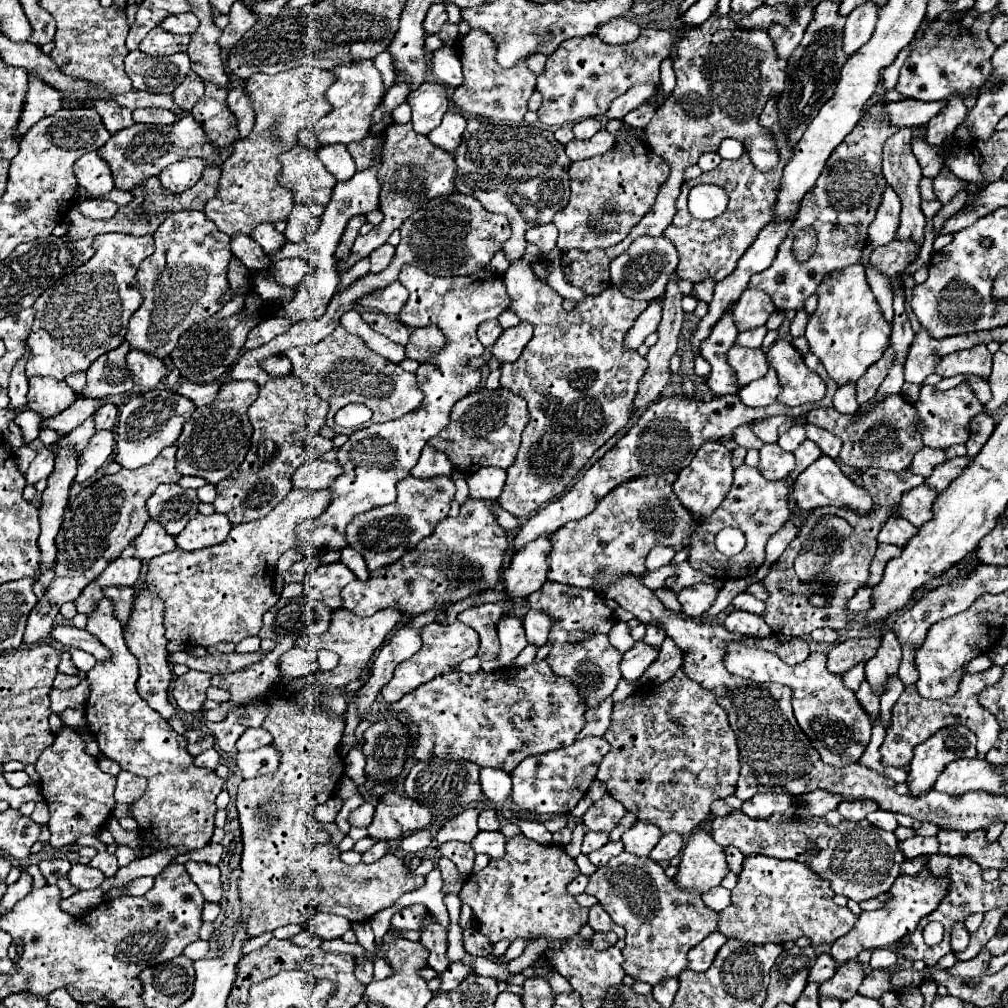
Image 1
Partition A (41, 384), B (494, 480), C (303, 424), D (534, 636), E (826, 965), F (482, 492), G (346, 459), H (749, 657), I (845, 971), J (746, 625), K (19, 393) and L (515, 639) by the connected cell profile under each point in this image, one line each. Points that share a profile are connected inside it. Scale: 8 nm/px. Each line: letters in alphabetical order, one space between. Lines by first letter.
A
B F
C
D
E
G
H
I
J
K
L

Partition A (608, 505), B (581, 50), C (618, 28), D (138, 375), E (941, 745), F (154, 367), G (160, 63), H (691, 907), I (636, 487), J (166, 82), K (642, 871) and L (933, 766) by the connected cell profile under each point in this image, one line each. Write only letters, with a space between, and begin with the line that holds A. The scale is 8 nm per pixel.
A I
B
C
D F
E L
G J
H K

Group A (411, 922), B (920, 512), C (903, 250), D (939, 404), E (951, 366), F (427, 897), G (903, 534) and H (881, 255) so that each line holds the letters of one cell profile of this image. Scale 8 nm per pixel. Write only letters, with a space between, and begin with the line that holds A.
A
B
C H
D
E
F
G

